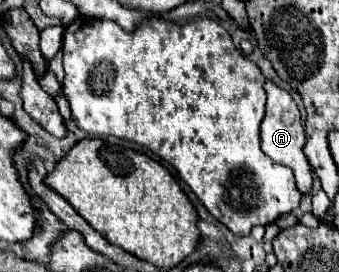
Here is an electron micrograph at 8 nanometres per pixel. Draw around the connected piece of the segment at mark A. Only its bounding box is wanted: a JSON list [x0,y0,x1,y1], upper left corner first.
[261,80,313,196]

